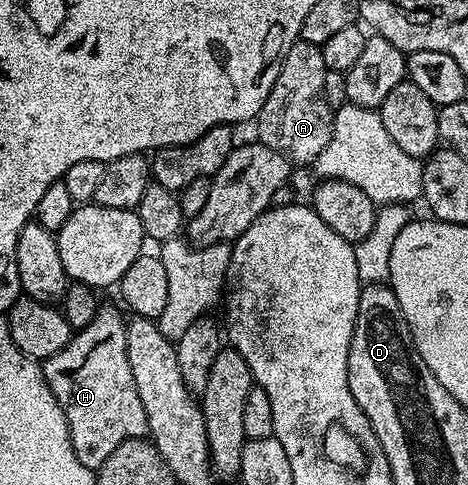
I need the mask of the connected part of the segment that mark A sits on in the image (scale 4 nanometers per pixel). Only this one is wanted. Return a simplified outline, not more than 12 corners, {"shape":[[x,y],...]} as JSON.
{"shape":[[320,45],[289,48],[256,140],[316,162],[333,134]]}

